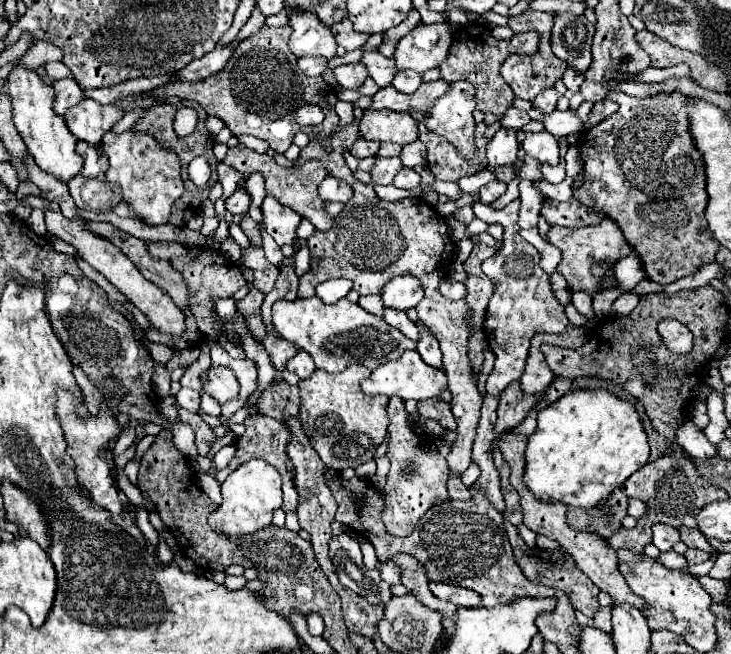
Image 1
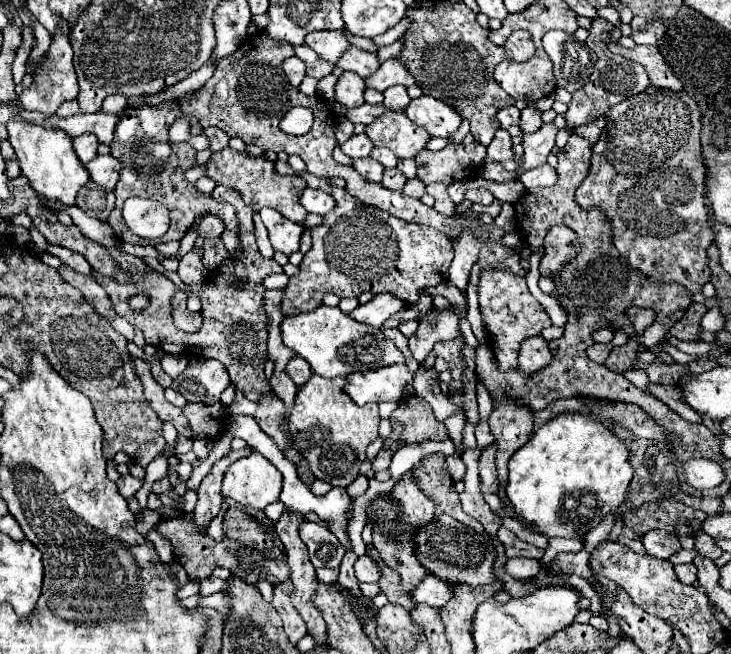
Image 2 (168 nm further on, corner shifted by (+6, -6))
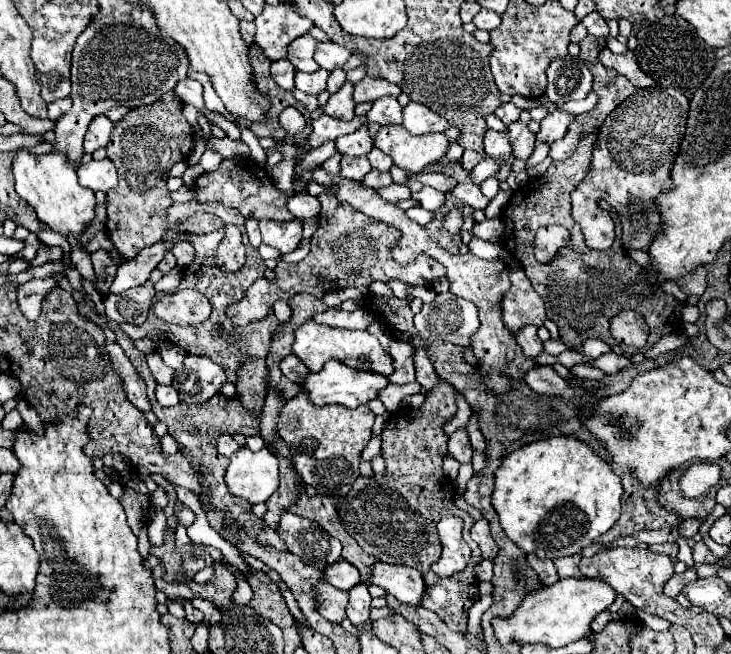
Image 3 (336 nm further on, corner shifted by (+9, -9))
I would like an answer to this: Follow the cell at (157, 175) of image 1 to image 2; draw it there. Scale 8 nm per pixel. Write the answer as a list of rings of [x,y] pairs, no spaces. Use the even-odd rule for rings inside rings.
[[[98,155],[86,165],[86,169],[98,187],[114,187],[118,183],[122,163],[112,155]]]

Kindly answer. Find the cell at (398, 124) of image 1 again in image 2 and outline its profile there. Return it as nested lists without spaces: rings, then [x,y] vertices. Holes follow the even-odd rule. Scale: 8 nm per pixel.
[[[386,111],[368,125],[364,133],[376,147],[386,145],[400,159],[416,157],[430,139],[430,135],[422,127],[414,125],[402,111]]]

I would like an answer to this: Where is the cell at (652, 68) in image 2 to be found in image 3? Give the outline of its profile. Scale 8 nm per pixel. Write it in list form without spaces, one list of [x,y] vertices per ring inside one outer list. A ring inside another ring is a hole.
[[[603,48],[597,58],[599,58],[599,62],[601,62],[605,68],[611,68],[611,70],[627,76],[635,88],[649,88],[649,86],[655,86],[655,84],[657,84],[651,76],[647,76],[647,74],[639,68],[637,56],[635,56],[633,50],[627,50],[625,54],[613,54],[613,52],[609,52],[607,48]]]

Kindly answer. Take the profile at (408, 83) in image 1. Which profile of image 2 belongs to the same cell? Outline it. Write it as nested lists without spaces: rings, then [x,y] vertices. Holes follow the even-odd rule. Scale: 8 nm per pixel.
[[[392,85],[390,89],[384,91],[384,105],[386,105],[388,109],[404,111],[408,103],[410,103],[410,97],[408,97],[404,85]]]

